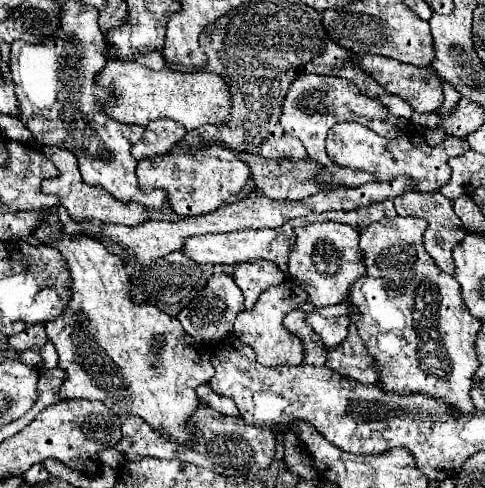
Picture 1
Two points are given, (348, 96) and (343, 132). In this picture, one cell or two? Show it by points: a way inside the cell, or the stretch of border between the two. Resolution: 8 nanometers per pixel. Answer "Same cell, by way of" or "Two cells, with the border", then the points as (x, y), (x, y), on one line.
Two cells, with the border (357, 170), (336, 165), (328, 157), (328, 152), (325, 148), (328, 131), (338, 123), (356, 122), (383, 137)

